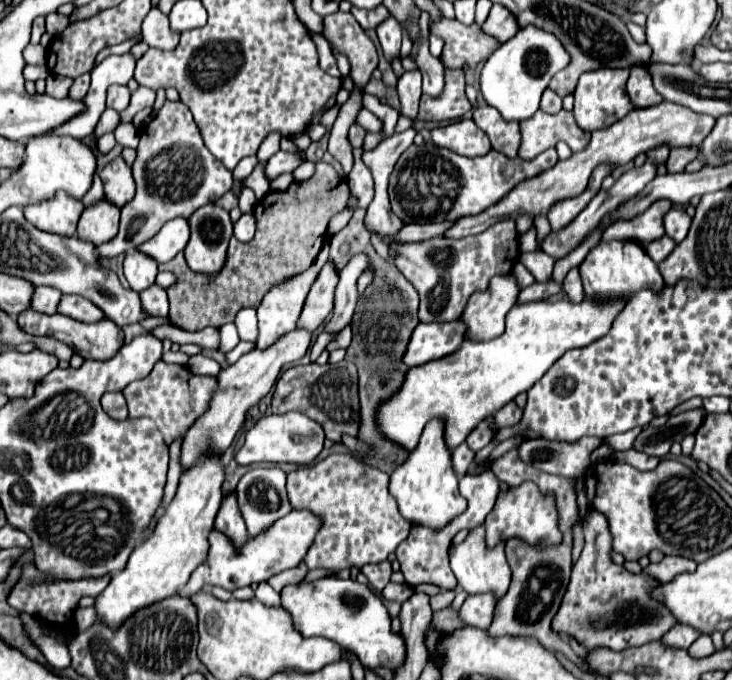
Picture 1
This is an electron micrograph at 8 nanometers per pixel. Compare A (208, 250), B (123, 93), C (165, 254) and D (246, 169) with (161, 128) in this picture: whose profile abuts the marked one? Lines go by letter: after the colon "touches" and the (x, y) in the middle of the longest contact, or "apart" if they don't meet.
A: touches (198, 209)
B: apart
C: touches (162, 226)
D: touches (233, 180)

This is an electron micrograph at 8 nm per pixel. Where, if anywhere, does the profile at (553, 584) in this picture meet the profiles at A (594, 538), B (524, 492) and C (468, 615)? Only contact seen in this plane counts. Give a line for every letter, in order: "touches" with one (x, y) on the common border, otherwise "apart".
A: touches (561, 602)
B: touches (537, 546)
C: touches (492, 615)

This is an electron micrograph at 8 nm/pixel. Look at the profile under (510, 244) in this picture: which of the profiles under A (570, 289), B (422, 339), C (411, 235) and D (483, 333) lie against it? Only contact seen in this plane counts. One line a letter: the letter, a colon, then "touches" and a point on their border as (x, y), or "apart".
A: apart
B: touches (439, 322)
C: touches (416, 242)
D: touches (482, 291)

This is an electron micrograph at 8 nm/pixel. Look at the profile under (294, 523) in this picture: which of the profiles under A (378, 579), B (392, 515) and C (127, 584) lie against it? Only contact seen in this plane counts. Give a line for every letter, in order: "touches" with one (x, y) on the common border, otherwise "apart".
A: apart
B: touches (318, 529)
C: touches (208, 544)

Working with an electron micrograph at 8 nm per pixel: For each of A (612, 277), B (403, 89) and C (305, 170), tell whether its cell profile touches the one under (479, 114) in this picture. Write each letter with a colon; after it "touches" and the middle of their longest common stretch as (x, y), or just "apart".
A: apart
B: apart
C: apart

